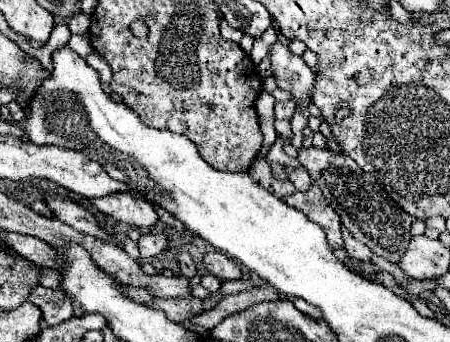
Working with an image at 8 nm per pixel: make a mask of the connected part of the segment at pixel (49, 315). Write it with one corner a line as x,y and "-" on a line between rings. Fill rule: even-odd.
37,286
29,295
29,301
39,306
47,326
61,324
73,316
73,304
61,290
49,290
49,288

